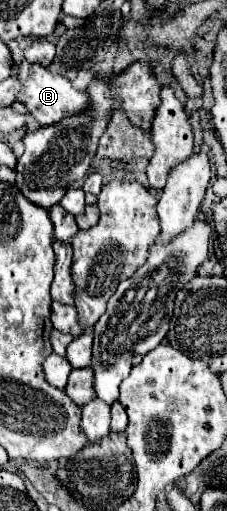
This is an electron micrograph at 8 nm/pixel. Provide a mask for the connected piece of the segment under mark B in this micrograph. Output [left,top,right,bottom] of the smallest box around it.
[17,60,91,126]

